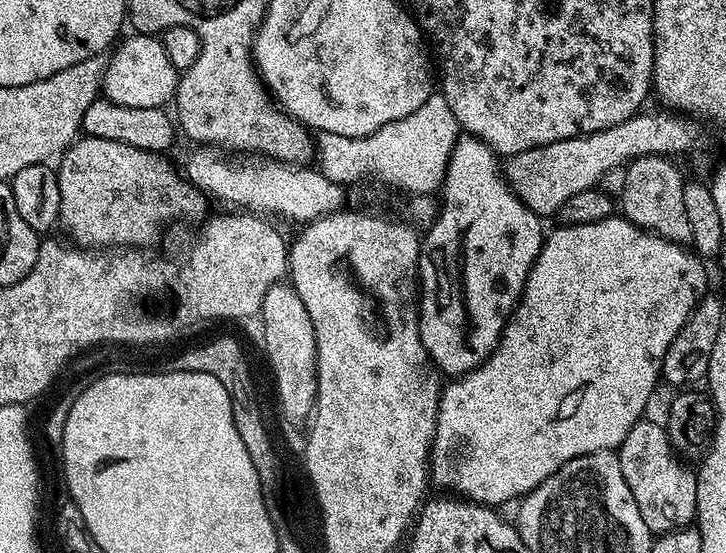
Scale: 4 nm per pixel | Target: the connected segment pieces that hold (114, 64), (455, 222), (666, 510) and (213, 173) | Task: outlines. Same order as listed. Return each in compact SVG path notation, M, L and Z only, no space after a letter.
M152 34L131 35L125 35L111 49L108 68L104 72L103 99L118 106L164 108L171 105L176 95L178 73L174 66L170 66L170 58L166 58L162 42Z
M461 135L450 154L448 173L442 185L442 207L436 221L423 233L420 241L418 273L418 307L420 337L428 357L445 377L464 376L484 364L498 346L512 312L524 295L528 271L538 258L546 239L541 217L527 208L512 193L504 178L501 161L490 146L476 136Z
M641 418L626 434L620 444L618 455L622 466L622 478L638 502L642 522L654 534L672 532L675 528L687 528L696 519L696 472L688 469L673 448L668 429L656 420Z
M200 146L195 150L197 152L190 153L188 161L182 164L183 175L194 187L200 189L205 196L213 201L221 200L224 204L233 204L231 206L233 209L247 210L253 214L267 214L272 218L281 216L284 220L297 220L297 225L303 226L311 221L329 216L331 212L339 212L345 207L345 185L330 182L330 178L323 176L315 167L283 164L280 160L261 158L256 154L245 155L241 159L244 161L239 164L236 161L239 159L229 158L223 151L211 146Z

